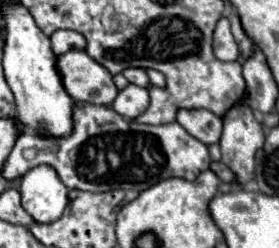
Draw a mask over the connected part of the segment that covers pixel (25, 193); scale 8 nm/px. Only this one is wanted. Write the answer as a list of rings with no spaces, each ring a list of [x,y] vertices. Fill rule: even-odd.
[[[48,165],[30,169],[20,183],[22,207],[36,223],[60,219],[68,205],[68,189]]]

